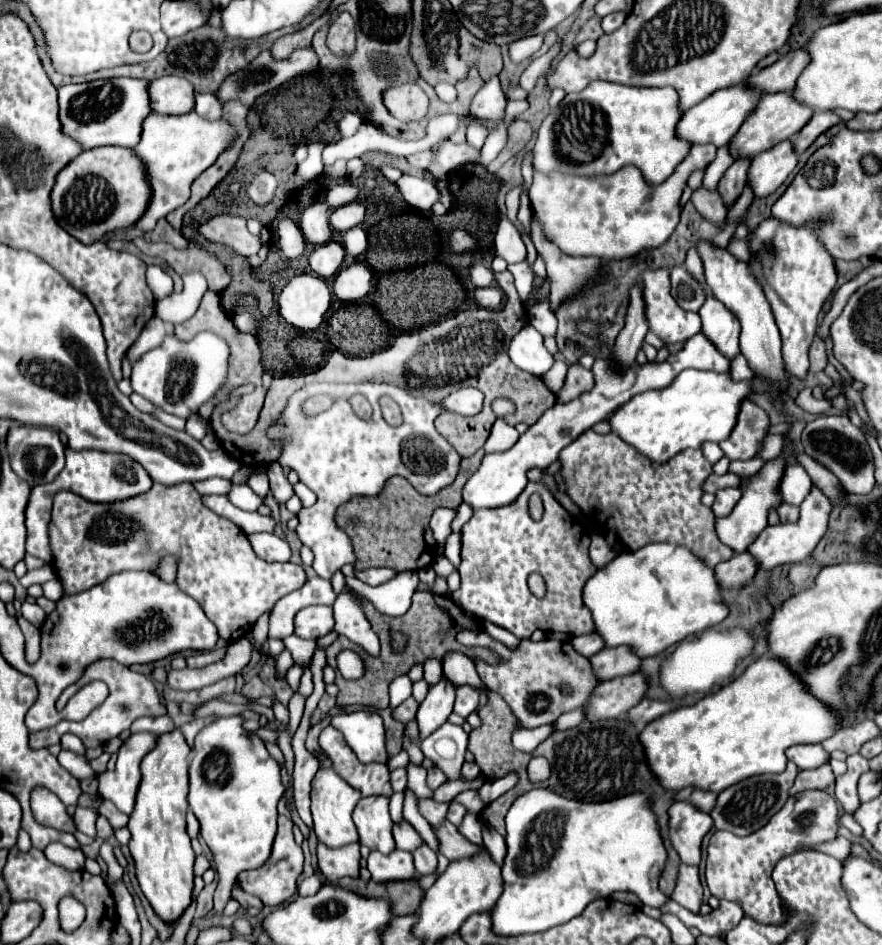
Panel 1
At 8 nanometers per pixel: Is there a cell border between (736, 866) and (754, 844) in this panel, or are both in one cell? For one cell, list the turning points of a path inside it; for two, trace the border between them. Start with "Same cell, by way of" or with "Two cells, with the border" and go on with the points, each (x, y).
Same cell, by way of (741, 870)

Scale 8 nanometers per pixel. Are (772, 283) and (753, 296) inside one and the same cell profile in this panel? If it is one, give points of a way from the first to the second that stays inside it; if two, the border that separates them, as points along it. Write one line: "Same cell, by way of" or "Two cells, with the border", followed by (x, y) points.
Two cells, with the border (749, 263), (750, 268), (761, 282), (763, 291), (771, 304), (775, 323), (781, 334), (781, 355), (783, 356), (785, 370)

